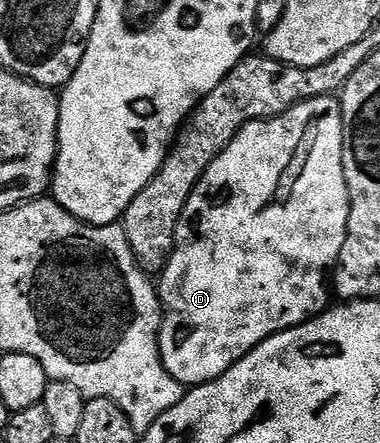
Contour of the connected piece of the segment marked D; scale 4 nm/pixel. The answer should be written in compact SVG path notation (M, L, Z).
M325 94L319 98L309 98L307 102L298 102L275 118L257 118L254 122L243 124L240 132L236 132L236 136L223 148L220 156L216 156L216 160L212 160L212 164L204 171L192 196L188 196L188 204L184 204L184 212L176 224L174 251L168 264L162 269L162 283L159 281L156 286L164 311L162 330L158 333L158 351L166 371L186 388L211 382L224 376L228 368L248 356L248 352L252 352L264 340L318 317L328 306L328 271L337 263L340 248L344 248L349 215L350 193L344 180L342 107L337 97Z

